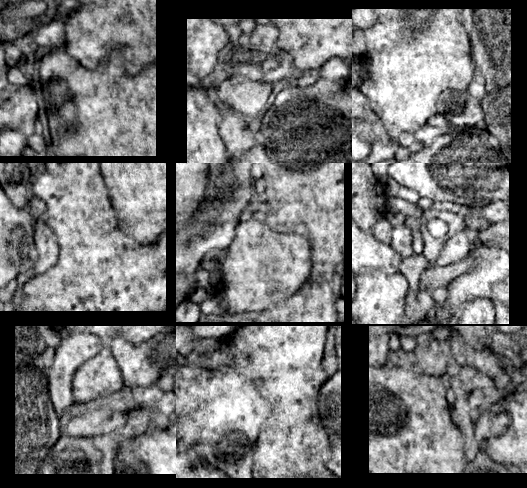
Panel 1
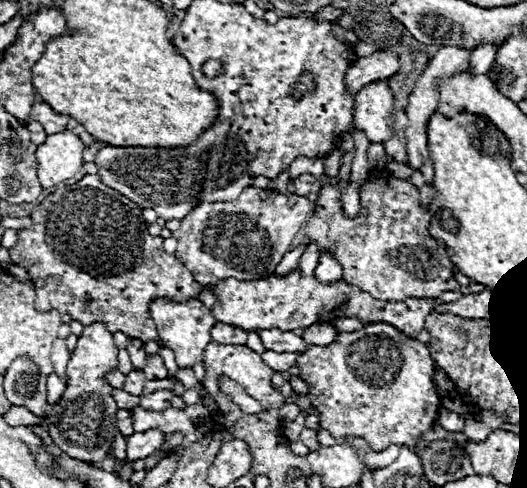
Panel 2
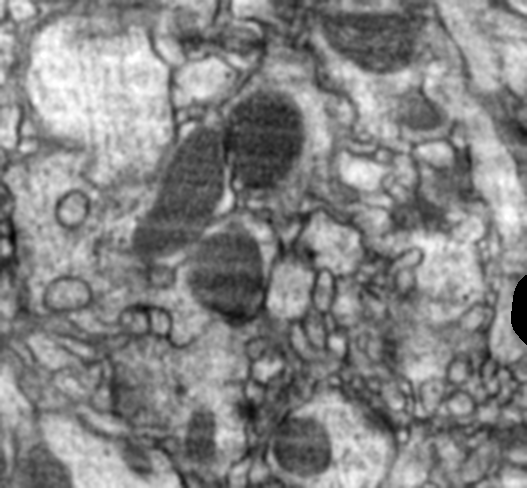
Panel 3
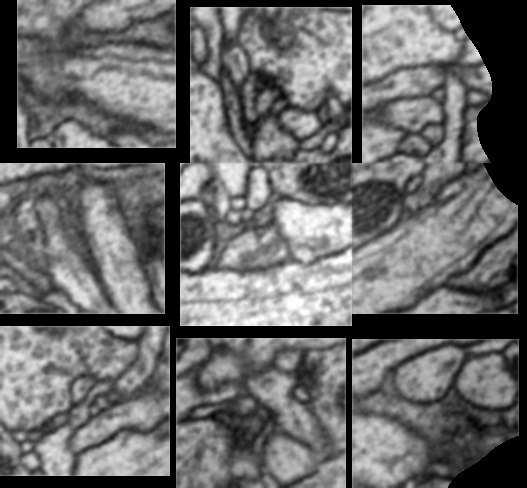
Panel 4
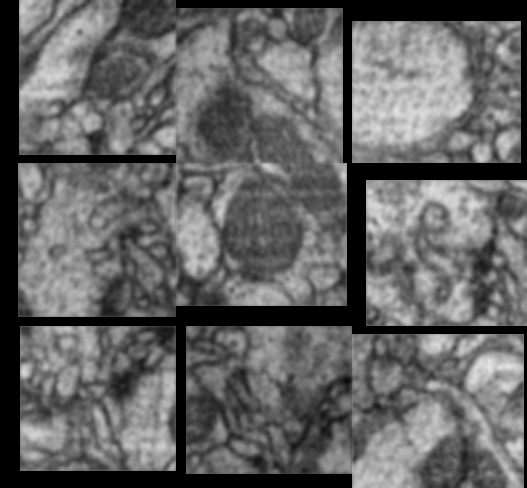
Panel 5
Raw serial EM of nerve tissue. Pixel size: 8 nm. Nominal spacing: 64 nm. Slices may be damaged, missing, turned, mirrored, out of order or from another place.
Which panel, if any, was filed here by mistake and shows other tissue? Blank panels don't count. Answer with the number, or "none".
4

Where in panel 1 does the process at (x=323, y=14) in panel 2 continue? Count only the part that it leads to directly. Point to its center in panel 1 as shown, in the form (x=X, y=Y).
(x=47, y=243)

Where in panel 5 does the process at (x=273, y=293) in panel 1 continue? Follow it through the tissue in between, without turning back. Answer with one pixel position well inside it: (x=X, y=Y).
(x=267, y=234)

